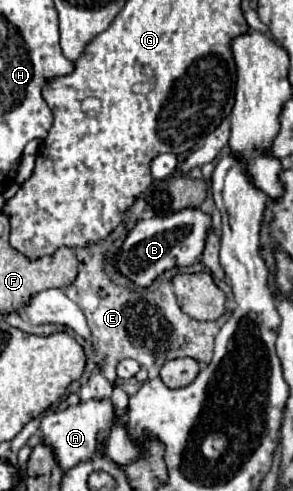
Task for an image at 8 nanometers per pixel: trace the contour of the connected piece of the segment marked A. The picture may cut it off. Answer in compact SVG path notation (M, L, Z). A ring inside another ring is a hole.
M90 399L86 403L80 401L74 407L66 407L64 411L52 411L44 415L40 429L44 435L44 443L54 449L58 465L62 467L62 471L68 471L74 465L82 461L90 461L104 453L110 431L116 425L114 419L116 419L116 409L112 399Z

